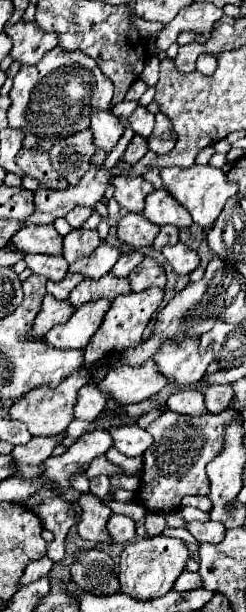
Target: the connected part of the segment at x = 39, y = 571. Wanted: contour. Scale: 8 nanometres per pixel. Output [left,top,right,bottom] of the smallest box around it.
[17,557,53,591]

